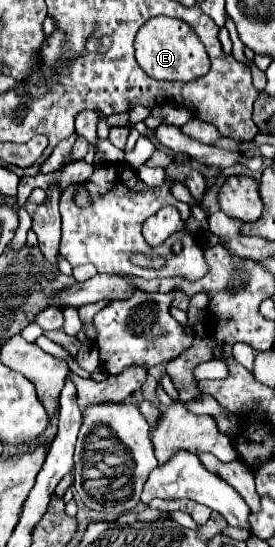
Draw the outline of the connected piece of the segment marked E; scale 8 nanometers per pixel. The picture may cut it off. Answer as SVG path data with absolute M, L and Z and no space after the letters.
M152 17L148 19L134 41L136 47L136 61L152 79L162 81L194 81L210 71L208 53L198 41L198 35L190 25L178 21L174 17Z

